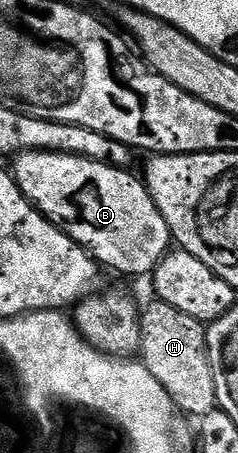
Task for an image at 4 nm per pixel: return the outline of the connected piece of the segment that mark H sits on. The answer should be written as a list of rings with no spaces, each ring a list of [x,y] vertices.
[[[153,301],[141,312],[141,349],[140,358],[145,368],[167,389],[178,408],[194,407],[198,413],[214,410],[217,407],[215,377],[209,364],[207,327],[187,313],[179,313],[175,305]]]

